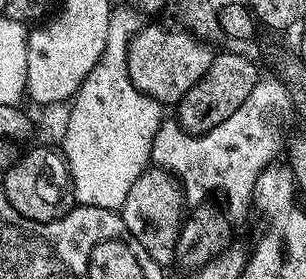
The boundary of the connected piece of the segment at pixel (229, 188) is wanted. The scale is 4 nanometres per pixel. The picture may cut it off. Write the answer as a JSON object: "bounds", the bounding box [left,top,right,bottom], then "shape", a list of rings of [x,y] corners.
{"bounds":[151,72,287,227],"shape":[[[263,72],[240,108],[204,135],[190,135],[175,118],[165,118],[153,138],[151,162],[177,177],[189,204],[203,204],[214,189],[221,189],[226,199],[225,218],[241,227],[253,208],[259,175],[277,160],[280,133],[271,122],[287,99],[286,86],[278,75]]]}

